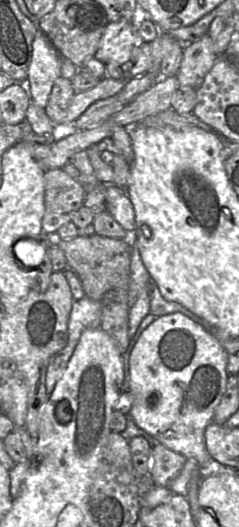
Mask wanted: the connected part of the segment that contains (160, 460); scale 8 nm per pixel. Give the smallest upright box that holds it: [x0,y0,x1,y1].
[151,442,186,487]

